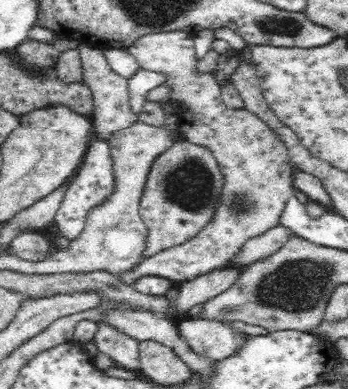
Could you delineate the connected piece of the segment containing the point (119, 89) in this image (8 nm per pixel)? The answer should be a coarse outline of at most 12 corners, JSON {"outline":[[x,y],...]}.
{"outline":[[81,42],[84,83],[93,94],[91,135],[108,142],[130,128],[128,80],[103,51]]}

